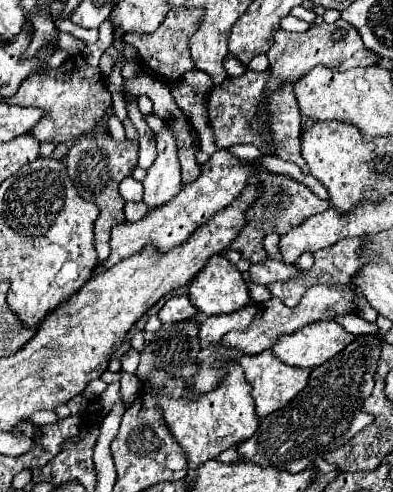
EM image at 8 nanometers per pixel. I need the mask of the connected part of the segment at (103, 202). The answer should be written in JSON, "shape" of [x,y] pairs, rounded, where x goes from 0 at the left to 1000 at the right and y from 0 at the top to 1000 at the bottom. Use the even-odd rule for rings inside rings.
{"shape":[[[257,268],[237,276],[211,276],[206,285],[196,285],[165,321],[176,362],[196,378],[201,394],[221,407],[237,407],[252,419],[257,435],[242,451],[242,496],[247,496],[252,528],[267,528],[277,520],[277,463],[318,447],[318,435],[313,435],[318,407],[303,394],[303,370],[318,358],[328,358],[349,337],[349,305],[354,305],[349,289],[318,285],[313,293],[298,293],[272,268]]]}

